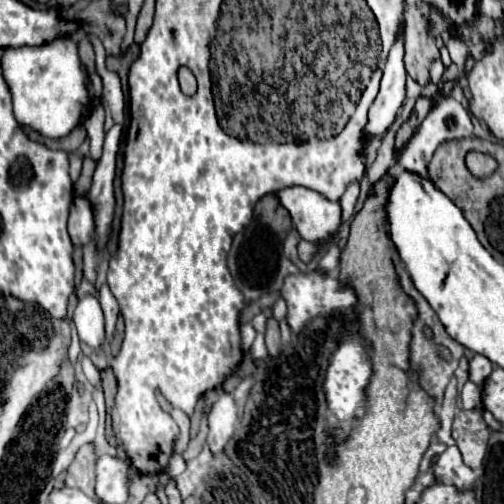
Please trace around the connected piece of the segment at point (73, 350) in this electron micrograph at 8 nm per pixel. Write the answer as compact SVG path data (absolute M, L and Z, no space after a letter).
M72 319L69 320L69 324L71 326L71 344L68 349L68 359L75 366L81 353L80 339Z

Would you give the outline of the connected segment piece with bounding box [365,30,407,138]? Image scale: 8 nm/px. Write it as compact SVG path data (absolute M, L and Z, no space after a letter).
M399 30L397 40L389 52L385 72L381 78L381 90L369 110L369 122L365 128L365 134L375 138L381 134L393 120L401 104L405 102L405 80L407 80L407 70L403 66L403 30Z

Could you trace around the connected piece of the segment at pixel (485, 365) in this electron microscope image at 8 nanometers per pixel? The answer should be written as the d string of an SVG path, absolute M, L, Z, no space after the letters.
M473 354L473 358L469 360L469 380L473 384L483 384L485 378L491 374L493 364L489 358L483 358L481 354Z

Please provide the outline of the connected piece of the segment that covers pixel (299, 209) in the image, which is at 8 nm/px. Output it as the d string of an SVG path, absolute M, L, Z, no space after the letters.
M289 186L277 192L281 206L291 214L301 238L319 242L335 234L341 226L341 206L331 202L315 190L303 186Z

